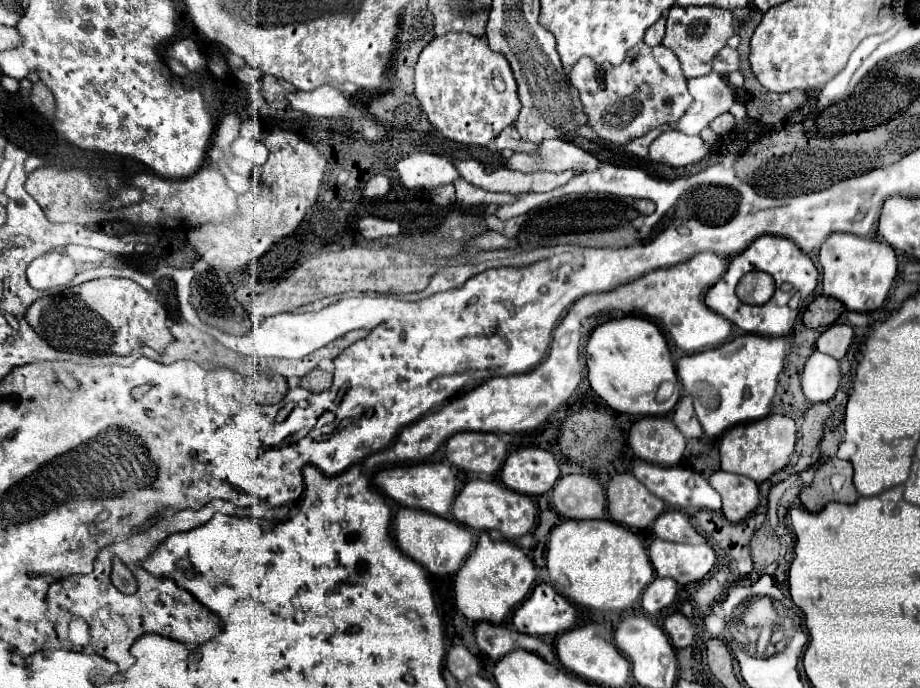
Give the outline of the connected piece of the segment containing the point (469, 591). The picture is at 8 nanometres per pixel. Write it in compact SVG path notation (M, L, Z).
M483 532L477 548L457 572L453 588L455 604L469 620L501 624L503 618L527 598L535 578L535 566L519 546L511 544L509 540L493 540L487 532Z

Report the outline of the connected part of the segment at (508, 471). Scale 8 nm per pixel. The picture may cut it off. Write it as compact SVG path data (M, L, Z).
M519 448L503 464L501 480L507 488L527 496L547 494L559 478L555 456L541 448Z

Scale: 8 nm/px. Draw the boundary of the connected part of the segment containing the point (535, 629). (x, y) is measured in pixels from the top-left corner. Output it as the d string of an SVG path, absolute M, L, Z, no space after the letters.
M539 584L531 596L515 610L513 624L519 632L533 636L561 634L575 624L575 606L557 594L549 584Z

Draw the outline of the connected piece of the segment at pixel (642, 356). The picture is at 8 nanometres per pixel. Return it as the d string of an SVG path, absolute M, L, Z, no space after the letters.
M625 316L597 326L587 344L587 368L591 388L617 412L635 416L665 416L679 400L679 392L665 402L655 400L659 384L665 380L677 380L677 374L665 336L647 318Z

